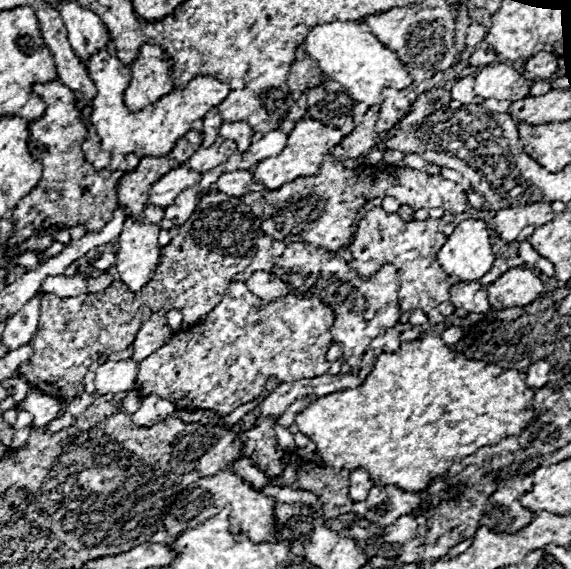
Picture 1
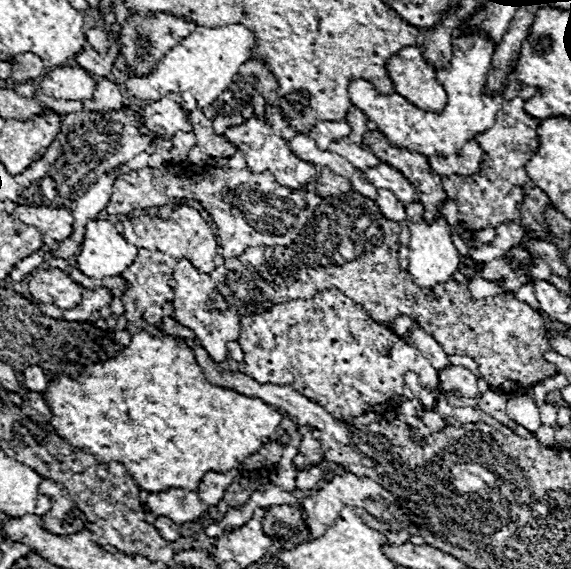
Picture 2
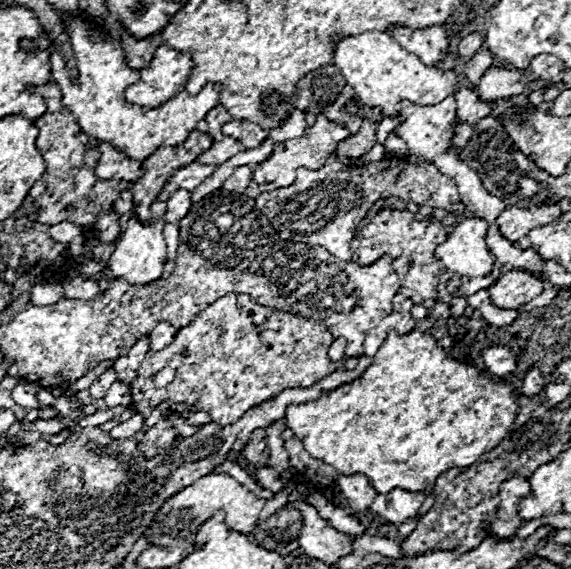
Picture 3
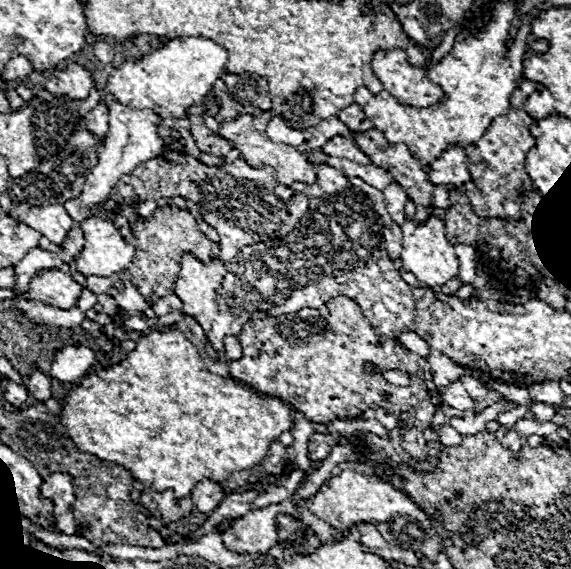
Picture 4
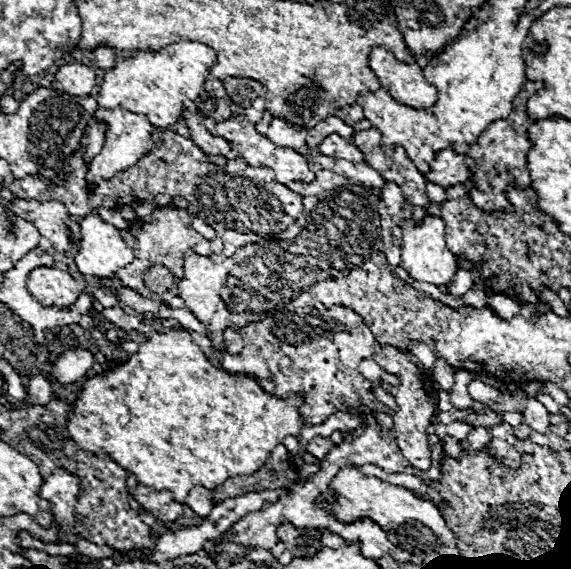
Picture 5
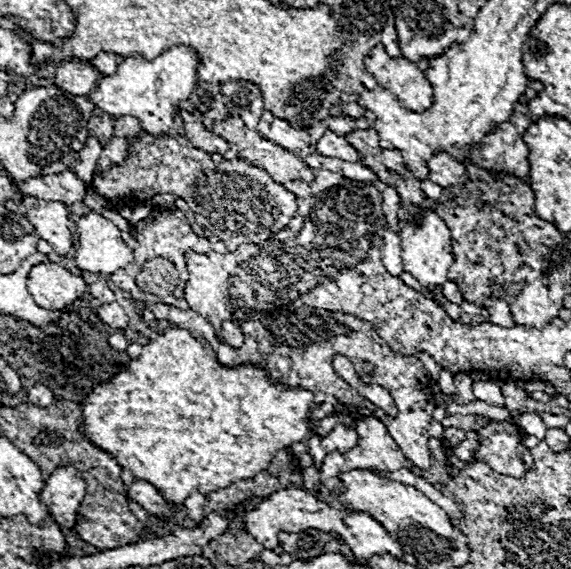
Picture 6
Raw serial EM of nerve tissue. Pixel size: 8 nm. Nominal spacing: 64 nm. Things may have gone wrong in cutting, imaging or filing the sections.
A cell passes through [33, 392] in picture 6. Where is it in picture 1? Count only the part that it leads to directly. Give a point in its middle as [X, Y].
[538, 375]

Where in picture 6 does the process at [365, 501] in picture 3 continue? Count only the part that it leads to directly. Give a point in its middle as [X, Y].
[196, 502]

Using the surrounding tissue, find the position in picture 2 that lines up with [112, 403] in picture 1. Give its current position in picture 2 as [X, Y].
[458, 403]

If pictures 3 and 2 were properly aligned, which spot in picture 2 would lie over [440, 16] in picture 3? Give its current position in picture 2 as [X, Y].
[130, 16]

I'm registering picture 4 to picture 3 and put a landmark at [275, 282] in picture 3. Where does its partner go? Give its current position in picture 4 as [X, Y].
[295, 282]

